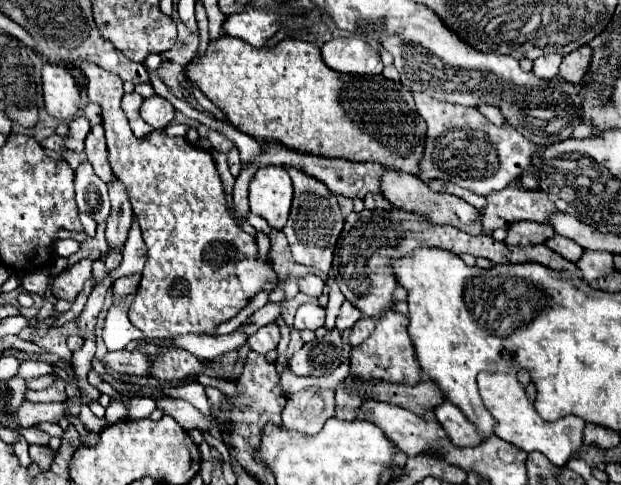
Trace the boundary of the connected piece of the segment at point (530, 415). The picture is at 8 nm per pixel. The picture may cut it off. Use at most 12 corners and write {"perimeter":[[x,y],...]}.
{"perimeter":[[480,372],[494,436],[564,466],[586,422],[542,420],[514,374]]}

